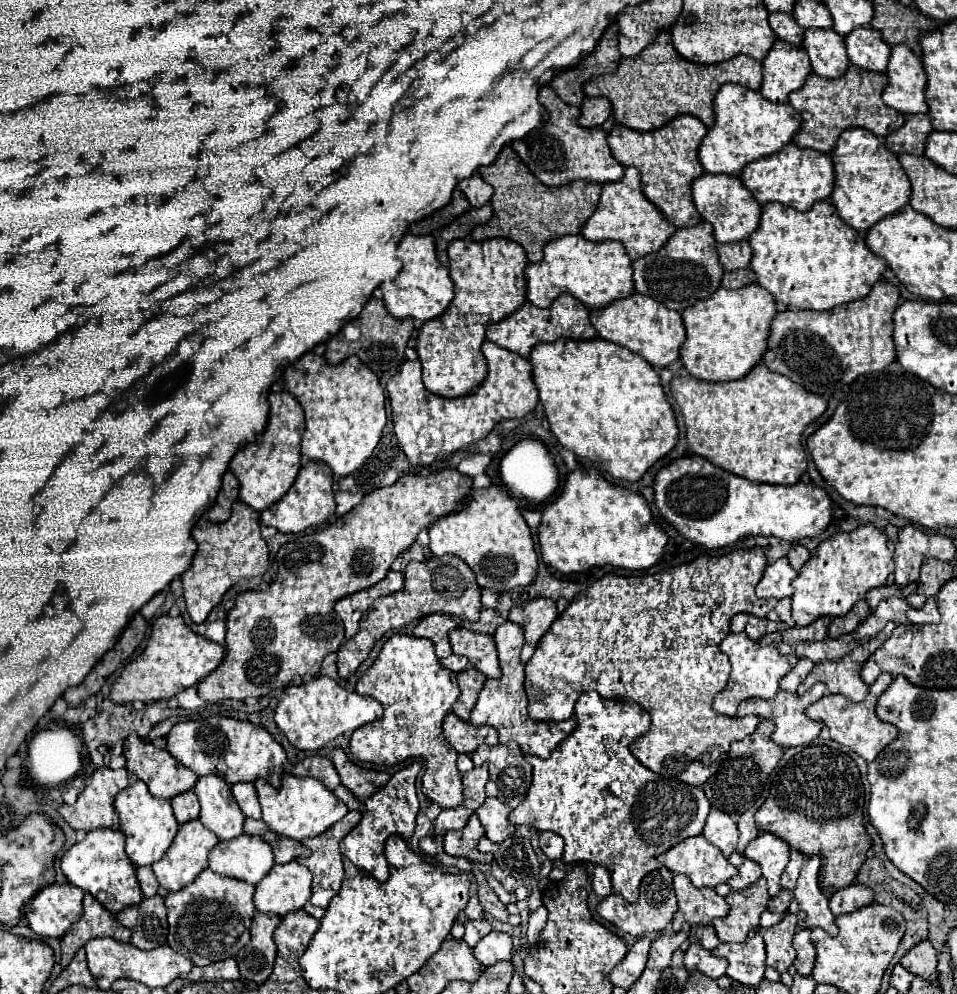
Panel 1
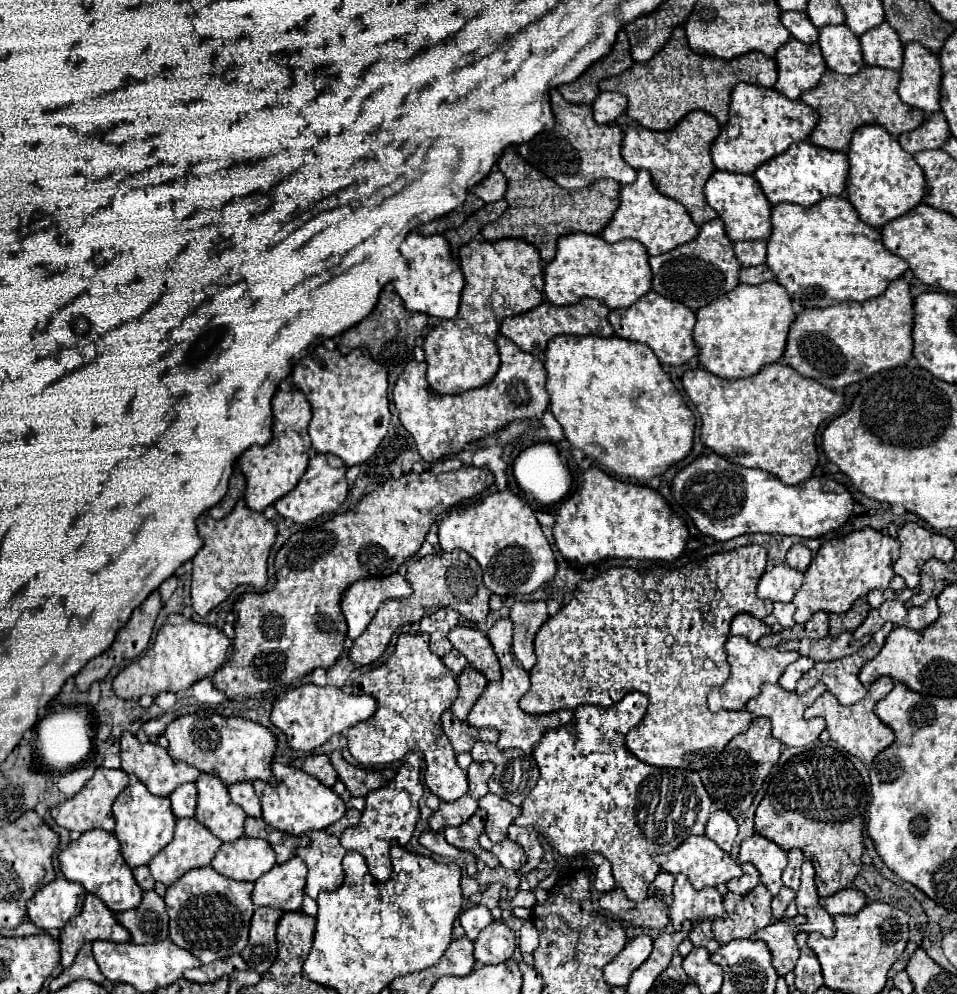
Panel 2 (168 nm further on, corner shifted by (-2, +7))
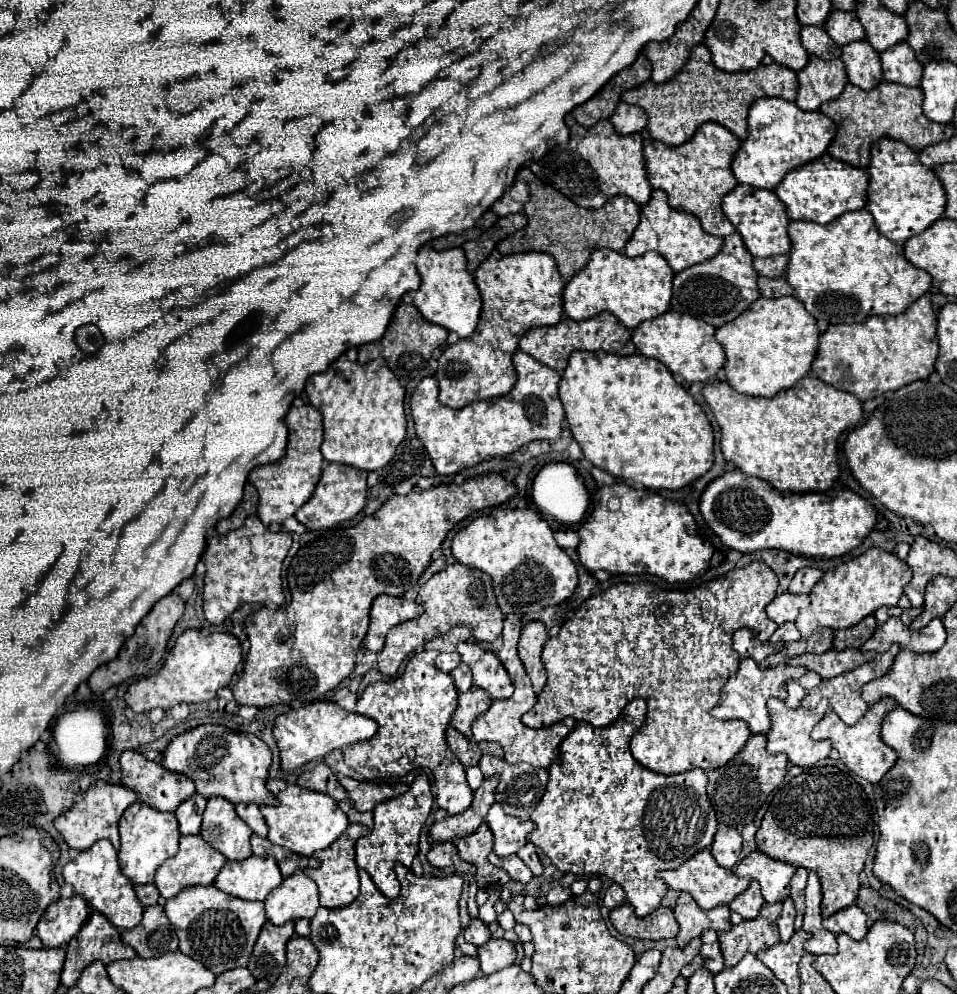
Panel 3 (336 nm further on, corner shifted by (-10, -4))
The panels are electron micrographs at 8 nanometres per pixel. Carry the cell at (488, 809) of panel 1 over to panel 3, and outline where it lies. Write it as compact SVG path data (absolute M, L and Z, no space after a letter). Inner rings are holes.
M498 803L490 807L484 821L494 833L494 853L498 857L508 857L516 853L520 847L524 847L528 833L534 829L532 821L508 817Z

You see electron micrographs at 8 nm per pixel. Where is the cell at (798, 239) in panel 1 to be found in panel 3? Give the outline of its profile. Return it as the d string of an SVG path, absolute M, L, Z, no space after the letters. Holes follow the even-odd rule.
M866 209L844 213L826 225L790 221L788 235L792 239L792 251L786 279L794 289L794 297L804 303L806 311L814 315L814 319L826 319L828 323L838 325L860 323L862 315L900 315L932 285L932 277L906 259L904 245L898 245L880 235L874 217Z

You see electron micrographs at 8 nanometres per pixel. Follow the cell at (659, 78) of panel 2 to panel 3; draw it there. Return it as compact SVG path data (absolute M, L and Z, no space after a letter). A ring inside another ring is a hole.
M696 45L690 53L688 63L680 73L674 75L674 79L666 83L654 83L646 81L640 87L626 91L622 95L622 101L634 103L642 107L648 113L648 133L662 141L664 145L682 145L686 143L700 125L712 121L726 129L730 129L740 141L746 139L748 131L748 109L750 105L760 97L780 97L786 101L796 101L798 91L798 79L794 75L796 71L770 63L760 65L758 69L744 71L744 73L728 73L720 71L710 57L710 51L706 45Z

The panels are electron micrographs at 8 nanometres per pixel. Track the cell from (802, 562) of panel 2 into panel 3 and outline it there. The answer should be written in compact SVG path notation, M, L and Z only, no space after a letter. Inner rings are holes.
M804 567L804 569L800 569L796 575L794 575L794 579L792 579L792 583L790 583L790 587L788 587L788 593L796 593L796 595L808 595L810 591L812 591L812 587L816 585L816 581L820 581L822 579L822 571L820 569L814 569L814 567Z

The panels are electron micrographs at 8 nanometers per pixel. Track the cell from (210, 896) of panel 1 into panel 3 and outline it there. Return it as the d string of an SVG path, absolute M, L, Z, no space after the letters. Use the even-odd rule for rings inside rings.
M214 885L182 889L176 897L168 899L164 911L176 929L176 935L180 939L180 951L208 967L214 975L236 967L246 967L256 937L266 923L262 903L248 903L244 899L236 899L232 895L222 893Z

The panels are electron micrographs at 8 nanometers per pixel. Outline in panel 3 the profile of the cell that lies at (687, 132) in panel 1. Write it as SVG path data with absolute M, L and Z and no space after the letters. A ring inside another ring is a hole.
M704 123L690 141L678 147L668 147L660 141L652 141L644 147L650 183L654 189L666 191L672 209L696 215L706 233L726 237L736 229L728 219L724 219L720 203L722 197L738 185L736 177L732 175L732 159L740 149L740 143L742 141L736 135L718 123Z

